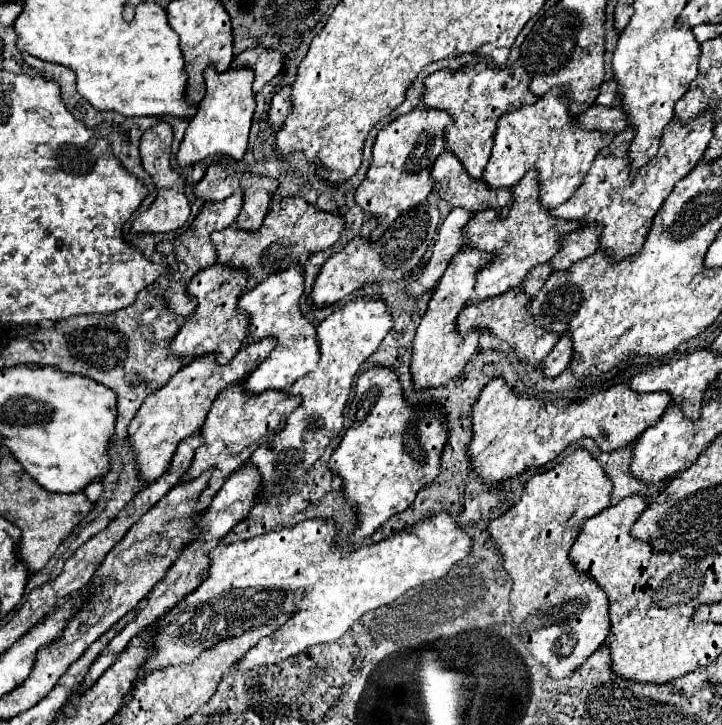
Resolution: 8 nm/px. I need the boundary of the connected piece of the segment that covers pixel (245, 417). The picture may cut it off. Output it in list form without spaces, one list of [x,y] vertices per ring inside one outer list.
[[[232,384],[216,396],[216,400],[212,402],[212,408],[204,420],[204,426],[200,428],[200,436],[204,442],[196,450],[192,466],[180,480],[180,482],[188,482],[192,478],[198,478],[206,470],[212,470],[212,476],[210,476],[204,492],[200,494],[198,512],[208,508],[212,496],[222,488],[226,478],[232,472],[236,472],[240,466],[244,466],[246,460],[250,458],[250,454],[260,444],[264,444],[264,440],[268,440],[268,436],[274,436],[272,432],[276,432],[280,428],[282,416],[286,420],[288,414],[294,408],[298,408],[298,404],[300,404],[300,396],[286,396],[284,392],[264,392],[262,396],[246,396],[242,390],[242,384]]]

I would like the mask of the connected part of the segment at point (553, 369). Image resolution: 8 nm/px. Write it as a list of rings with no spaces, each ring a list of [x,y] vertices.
[[[562,334],[560,340],[558,340],[558,344],[544,358],[544,364],[542,364],[544,378],[556,378],[568,366],[570,358],[572,358],[572,342],[570,342],[570,336],[568,334]]]

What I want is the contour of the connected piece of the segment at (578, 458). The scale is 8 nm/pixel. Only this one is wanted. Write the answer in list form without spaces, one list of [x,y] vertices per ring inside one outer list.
[[[576,450],[568,454],[558,466],[546,470],[542,474],[534,474],[526,486],[520,502],[516,502],[504,516],[492,520],[488,524],[490,538],[502,558],[502,568],[512,580],[510,590],[510,616],[514,634],[522,638],[528,654],[536,658],[542,666],[546,666],[548,676],[554,680],[562,680],[572,676],[608,638],[608,598],[598,588],[594,580],[588,580],[568,560],[568,552],[578,538],[584,522],[596,514],[600,514],[610,504],[612,484],[604,476],[602,466],[586,452]]]

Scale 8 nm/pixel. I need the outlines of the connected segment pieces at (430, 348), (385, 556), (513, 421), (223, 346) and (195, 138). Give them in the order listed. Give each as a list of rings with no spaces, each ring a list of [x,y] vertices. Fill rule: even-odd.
[[[462,250],[458,252],[452,262],[448,264],[446,272],[442,274],[438,288],[434,290],[428,310],[420,320],[420,326],[416,328],[416,336],[412,342],[412,362],[410,362],[410,374],[414,382],[414,390],[420,388],[438,388],[446,386],[452,378],[456,378],[470,356],[478,352],[478,330],[470,330],[466,336],[460,336],[456,332],[456,316],[464,308],[466,300],[474,292],[476,282],[476,270],[482,268],[488,262],[488,252],[482,250]]]
[[[446,512],[372,546],[338,548],[332,544],[332,536],[334,524],[314,518],[246,542],[218,544],[210,552],[206,580],[168,610],[156,626],[148,626],[152,656],[144,662],[138,678],[156,668],[192,664],[212,644],[228,636],[240,636],[240,632],[264,624],[280,612],[292,612],[288,622],[260,640],[258,648],[242,656],[236,668],[252,670],[256,666],[280,664],[308,646],[338,640],[364,612],[394,602],[408,588],[442,578],[452,564],[468,556],[472,546],[470,536]]]
[[[496,378],[482,388],[472,406],[472,440],[466,456],[470,468],[482,478],[488,488],[520,476],[526,470],[552,462],[564,448],[582,438],[592,438],[602,452],[612,452],[632,444],[640,432],[656,424],[670,404],[666,392],[638,394],[628,384],[618,384],[608,390],[594,392],[580,402],[544,402],[516,396],[504,380]]]
[[[220,264],[208,266],[202,272],[198,272],[190,284],[188,284],[188,294],[198,300],[196,310],[186,318],[178,334],[168,342],[168,350],[176,358],[200,358],[206,354],[216,356],[218,364],[228,364],[234,354],[240,350],[246,334],[246,324],[248,318],[236,310],[240,292],[246,284],[244,272],[236,272],[230,268],[224,268]]]
[[[208,66],[204,72],[204,80],[206,80],[206,96],[198,104],[198,112],[190,120],[184,140],[180,144],[180,150],[176,154],[176,162],[182,168],[204,162],[206,158],[216,154],[224,154],[232,160],[242,160],[248,148],[248,132],[250,132],[252,114],[254,114],[252,70],[240,68],[240,70],[226,70],[218,74],[214,66]]]

